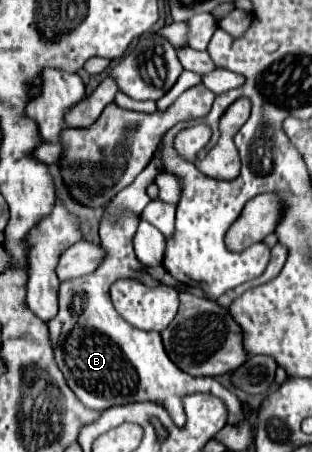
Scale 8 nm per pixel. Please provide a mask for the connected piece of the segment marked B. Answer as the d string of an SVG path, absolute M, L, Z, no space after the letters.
M105 209L99 226L100 245L106 256L93 273L63 281L59 285L59 313L47 323L49 339L55 353L55 361L67 379L71 391L89 409L107 409L113 405L125 405L133 401L163 401L173 423L177 427L185 425L185 411L181 397L189 393L211 393L225 401L229 409L229 423L239 423L243 419L241 403L235 393L225 389L213 377L191 377L183 373L165 353L161 335L155 331L141 331L131 323L125 323L117 315L109 287L121 277L135 277L147 285L157 283L149 275L141 275L141 263L133 253L133 236L138 227L138 217L123 211L117 221L111 219L109 209Z

